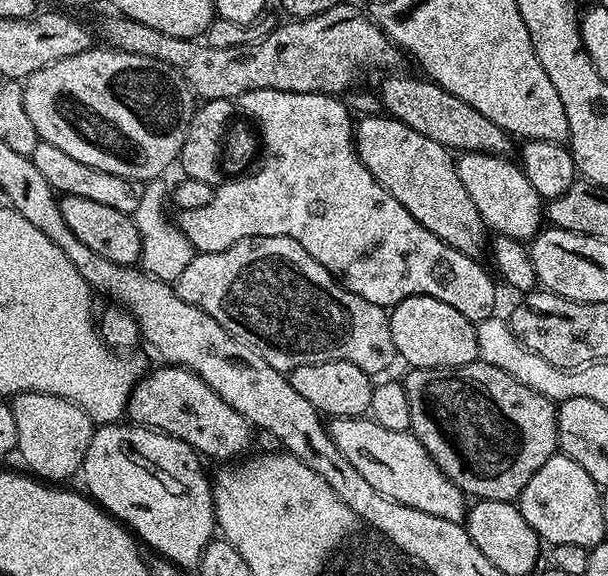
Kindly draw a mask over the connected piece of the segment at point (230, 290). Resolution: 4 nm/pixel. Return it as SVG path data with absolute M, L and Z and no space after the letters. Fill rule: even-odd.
M256 236L232 244L224 252L195 253L192 264L180 272L176 289L180 300L208 312L216 324L264 356L272 368L283 372L304 364L344 360L356 364L366 374L377 376L396 362L387 307L372 304L372 300L345 290L338 279L288 236Z

